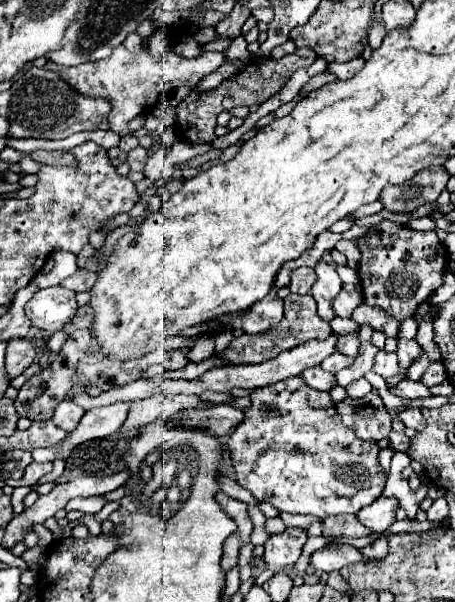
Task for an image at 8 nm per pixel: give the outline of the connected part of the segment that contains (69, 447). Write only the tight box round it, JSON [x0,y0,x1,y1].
[32,403,130,463]

